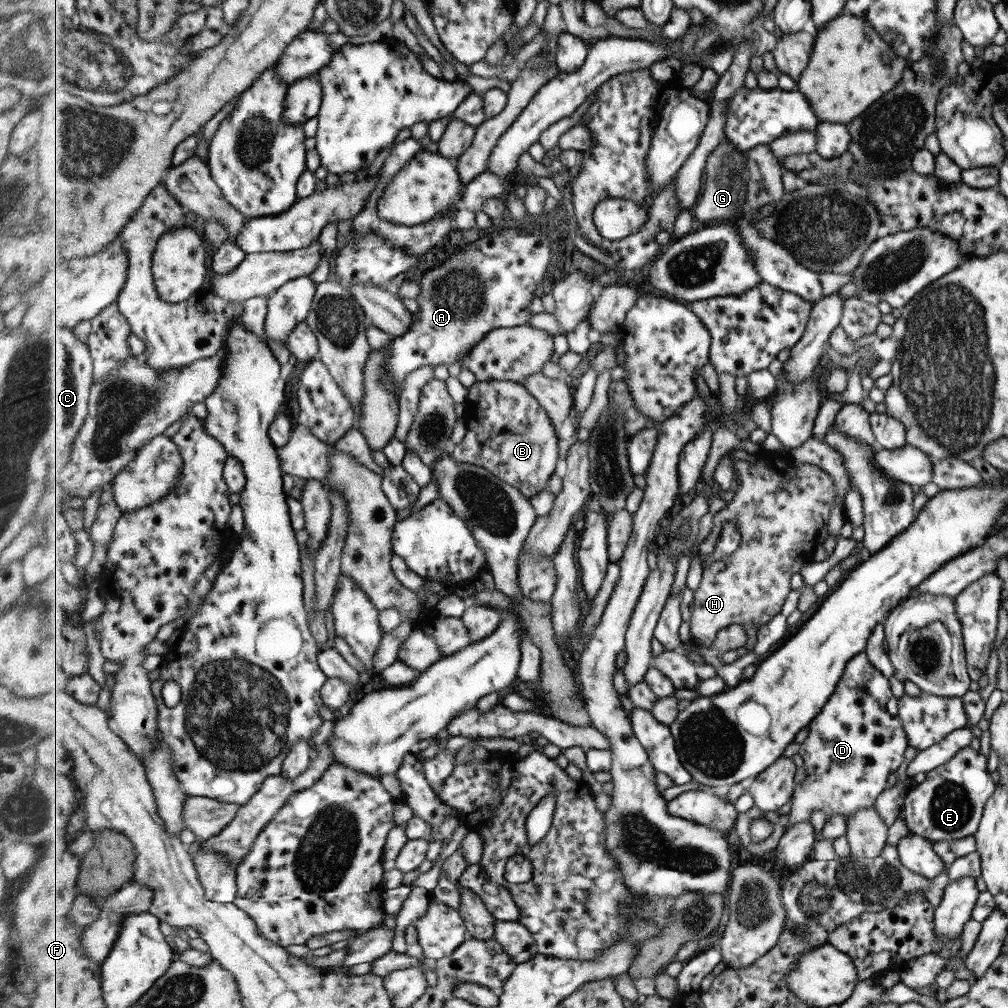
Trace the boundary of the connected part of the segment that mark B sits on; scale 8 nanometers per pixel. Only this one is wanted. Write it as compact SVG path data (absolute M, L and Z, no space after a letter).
M512 380L476 381L468 392L466 409L469 411L469 421L466 426L469 432L457 444L453 456L460 463L486 468L501 480L518 488L529 500L537 493L548 490L549 481L559 462L559 438L546 408L523 383Z

